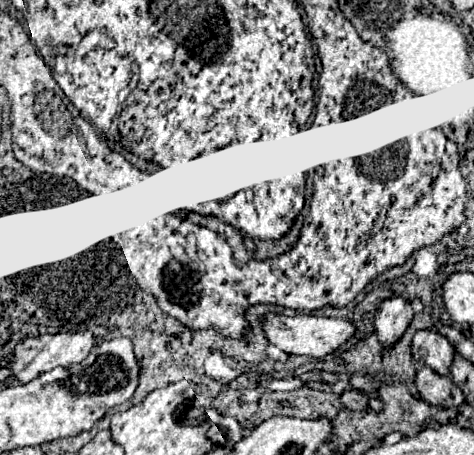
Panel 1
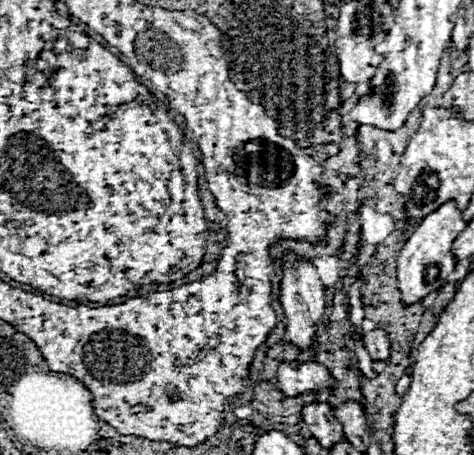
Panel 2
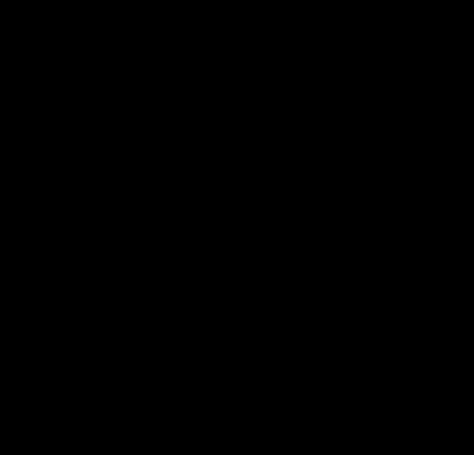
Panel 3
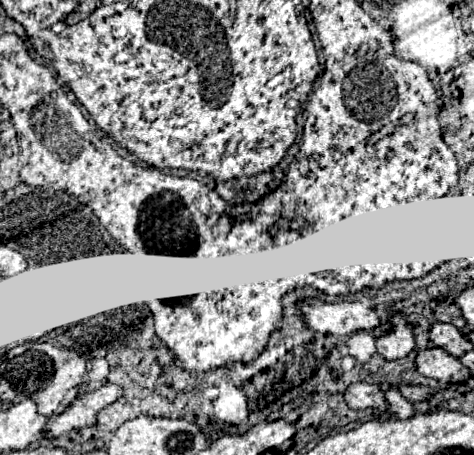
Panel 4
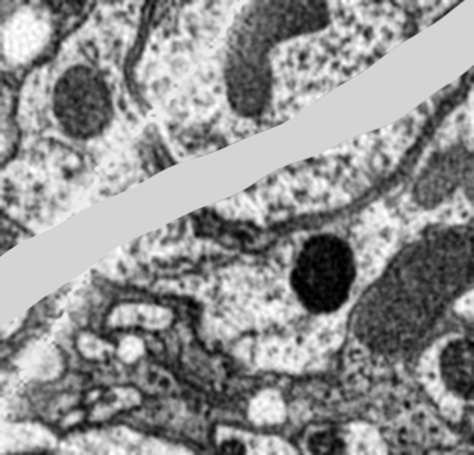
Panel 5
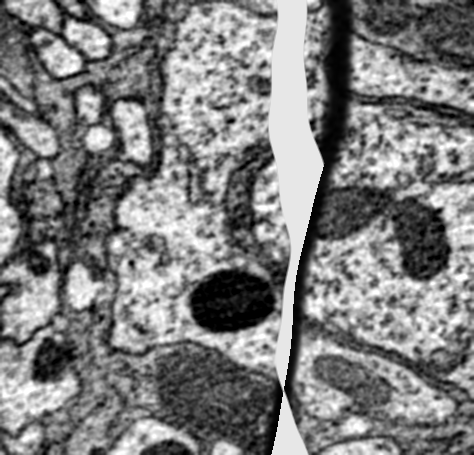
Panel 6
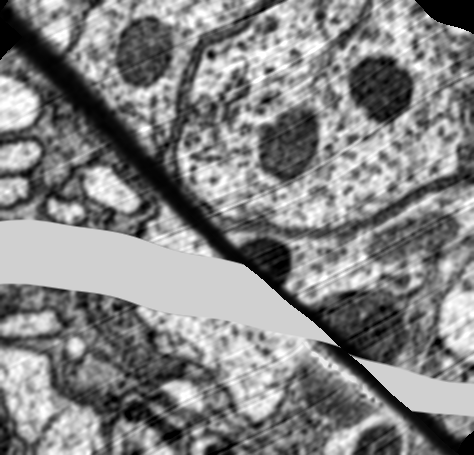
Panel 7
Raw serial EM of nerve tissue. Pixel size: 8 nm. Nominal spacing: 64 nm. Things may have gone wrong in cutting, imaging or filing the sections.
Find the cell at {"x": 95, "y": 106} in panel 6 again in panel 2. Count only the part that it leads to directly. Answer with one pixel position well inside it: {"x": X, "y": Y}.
{"x": 294, "y": 379}

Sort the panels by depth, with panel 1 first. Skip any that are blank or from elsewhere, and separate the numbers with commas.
1, 2, 4, 5, 6, 7

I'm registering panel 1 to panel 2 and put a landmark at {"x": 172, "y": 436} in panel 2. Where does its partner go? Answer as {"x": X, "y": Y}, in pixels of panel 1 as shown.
{"x": 459, "y": 204}

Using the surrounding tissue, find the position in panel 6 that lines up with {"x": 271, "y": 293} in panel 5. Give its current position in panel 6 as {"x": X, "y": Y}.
{"x": 198, "y": 254}

